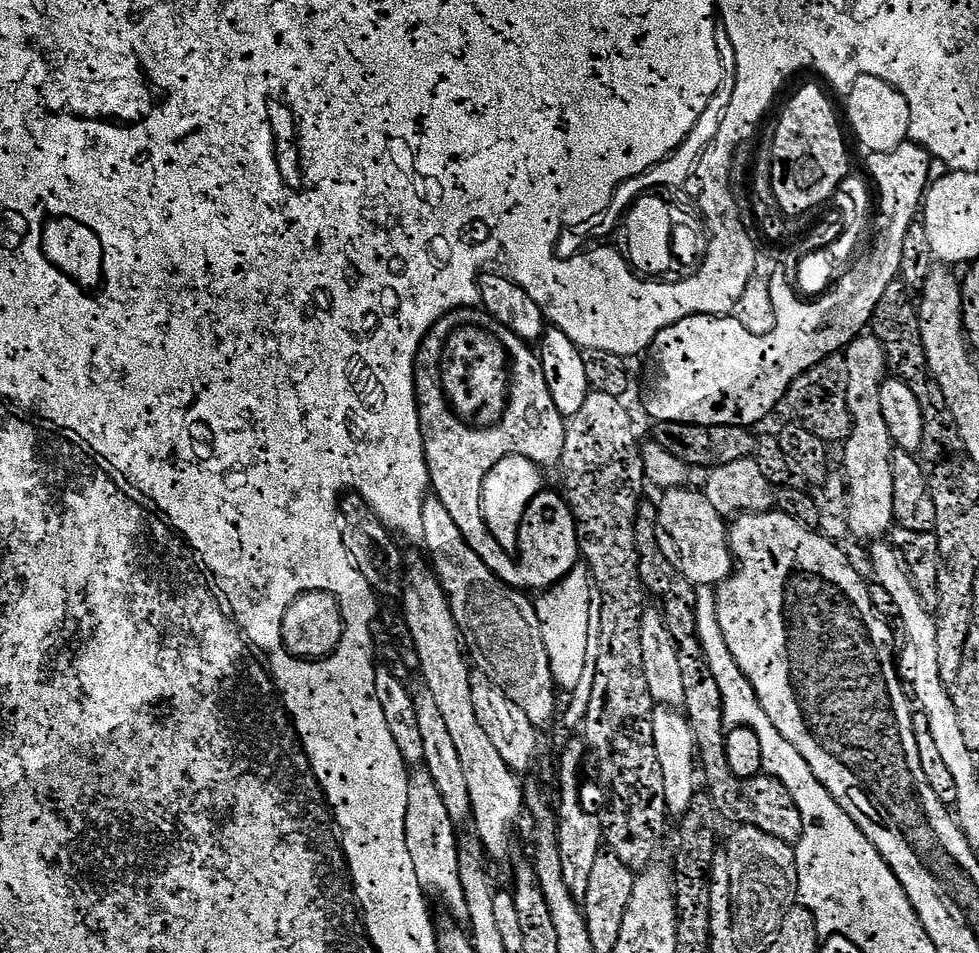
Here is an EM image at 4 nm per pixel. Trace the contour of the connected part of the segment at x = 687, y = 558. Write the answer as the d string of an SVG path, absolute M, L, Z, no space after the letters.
M683 486L665 491L658 500L658 527L676 547L678 567L694 586L719 586L732 575L734 557L730 543L730 528L725 517L710 506L703 491Z

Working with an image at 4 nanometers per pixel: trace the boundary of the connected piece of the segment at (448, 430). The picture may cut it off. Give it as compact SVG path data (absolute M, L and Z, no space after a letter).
M471 307L459 308L455 312L447 313L432 325L424 338L424 343L420 345L420 354L416 357L416 402L420 405L420 429L424 432L424 457L432 479L431 491L434 493L435 499L440 500L442 506L446 506L446 510L450 510L450 518L454 518L454 526L458 526L458 530L462 530L462 538L466 538L466 542L472 547L474 554L478 554L478 558L482 558L482 562L486 562L486 566L490 566L490 570L499 580L504 577L504 572L512 572L514 556L513 553L502 550L502 546L498 546L498 542L490 534L488 523L484 520L482 490L486 478L490 474L490 470L494 470L494 466L498 466L498 462L502 462L502 458L507 456L525 456L527 460L532 460L541 466L559 465L563 458L563 446L566 442L566 419L559 413L558 407L554 404L554 398L551 397L550 386L547 385L546 374L543 373L541 357L535 351L532 353L528 348L531 347L519 336L515 336L508 325L500 323L495 316L479 307Z

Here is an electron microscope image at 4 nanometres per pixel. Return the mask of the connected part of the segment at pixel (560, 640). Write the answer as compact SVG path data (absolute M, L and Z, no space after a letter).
M577 566L555 587L537 595L534 603L542 642L552 668L552 679L561 693L569 692L572 695L572 712L580 716L593 703L592 687L598 683L600 602L587 567Z

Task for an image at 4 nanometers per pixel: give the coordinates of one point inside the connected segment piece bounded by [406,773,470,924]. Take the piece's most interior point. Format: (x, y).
(430, 832)

